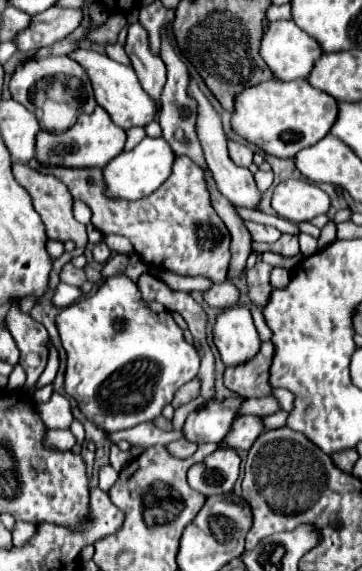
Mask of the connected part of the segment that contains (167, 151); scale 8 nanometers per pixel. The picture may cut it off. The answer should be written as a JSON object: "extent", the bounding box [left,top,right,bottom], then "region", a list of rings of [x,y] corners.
{"extent":[104,138,176,200],"region":[[[144,138],[134,150],[118,154],[108,166],[104,166],[104,180],[108,188],[110,198],[124,198],[124,200],[138,200],[144,196],[150,196],[154,190],[158,190],[164,180],[172,174],[172,164],[176,156],[170,148],[170,144],[164,138]]]}

